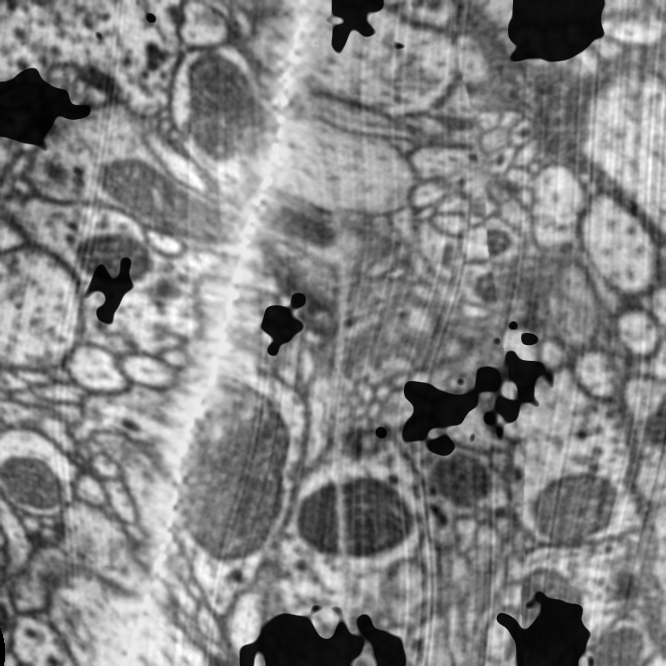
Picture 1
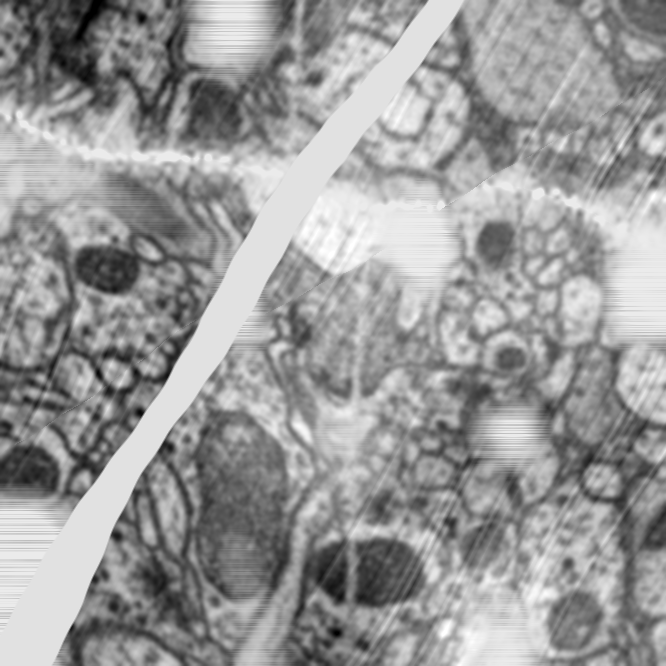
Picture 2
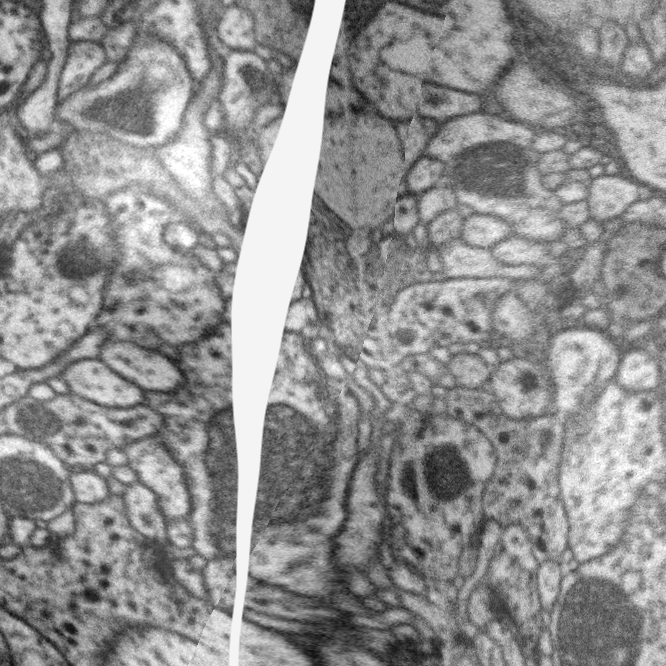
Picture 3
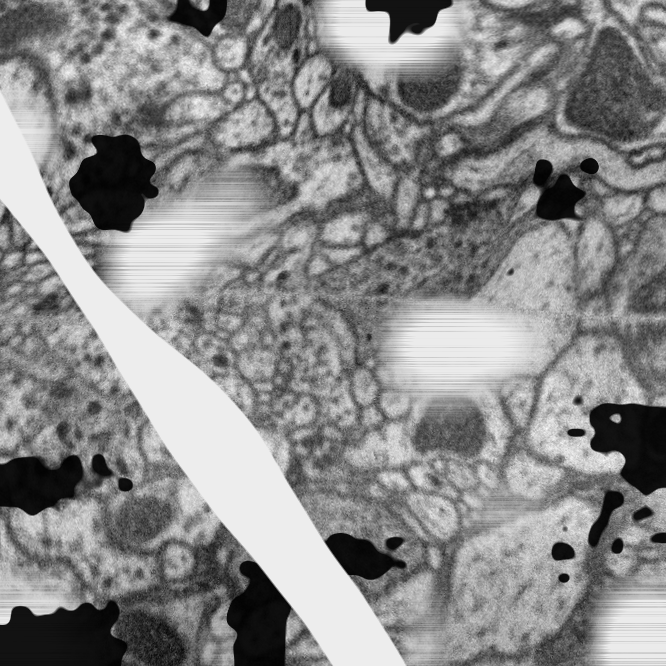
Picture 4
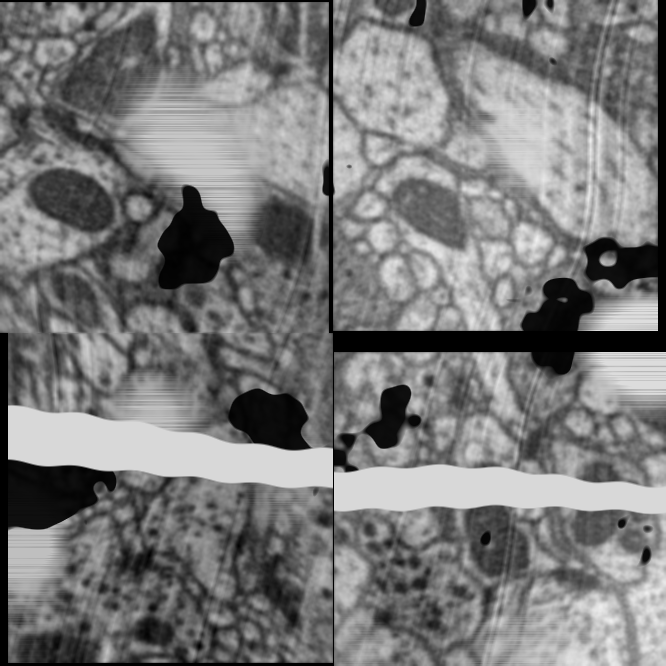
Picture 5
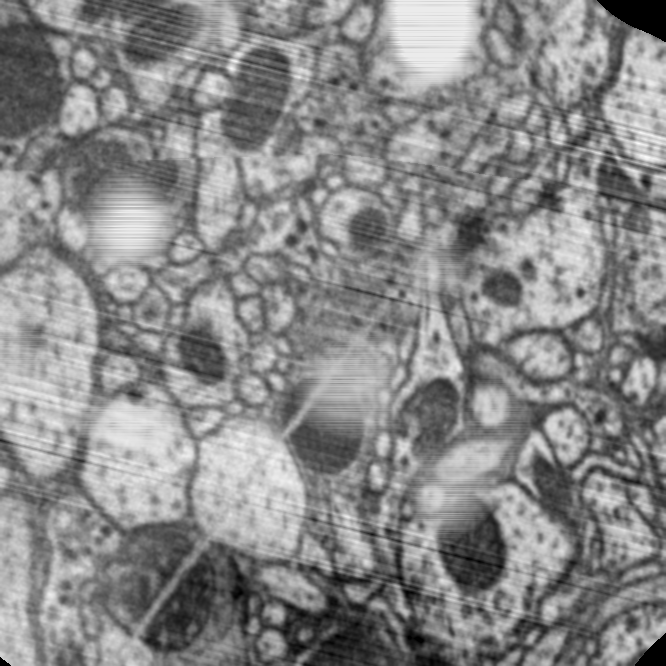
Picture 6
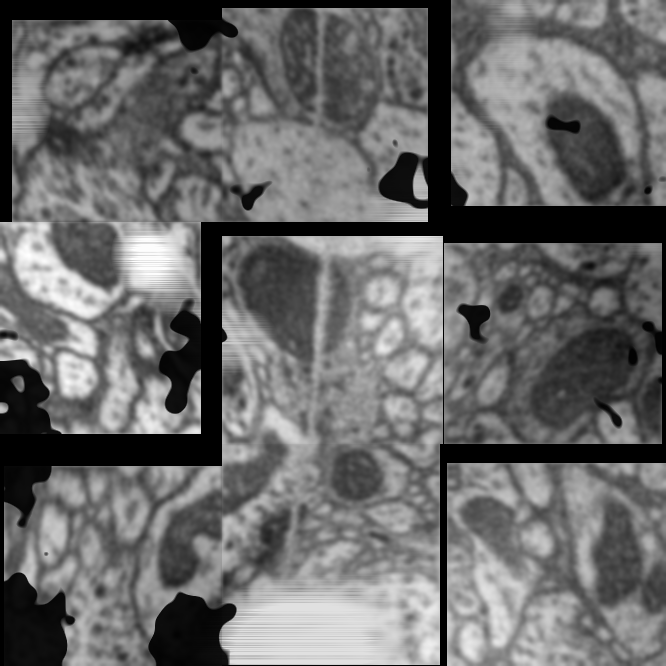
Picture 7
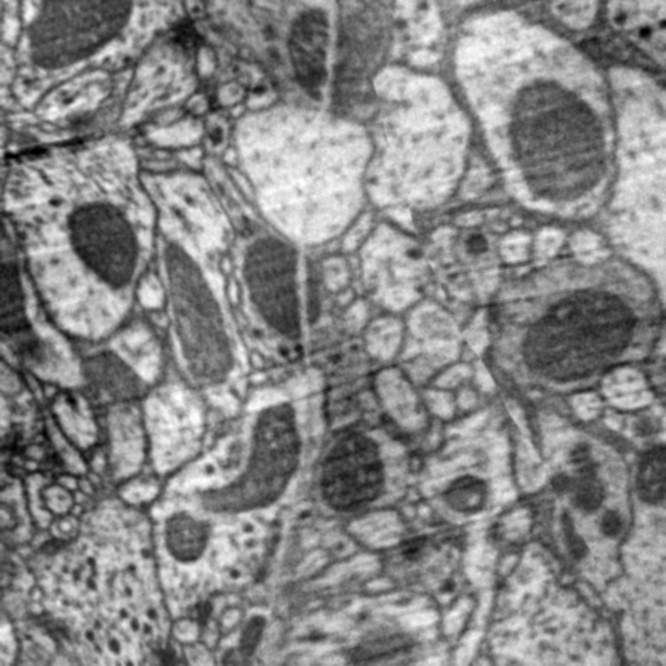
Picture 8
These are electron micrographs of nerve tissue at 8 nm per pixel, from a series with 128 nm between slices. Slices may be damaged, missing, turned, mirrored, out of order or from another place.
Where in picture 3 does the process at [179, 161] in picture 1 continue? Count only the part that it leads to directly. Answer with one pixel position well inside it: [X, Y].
[145, 100]

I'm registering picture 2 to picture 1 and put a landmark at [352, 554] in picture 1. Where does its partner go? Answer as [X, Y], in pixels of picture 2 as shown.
[359, 604]

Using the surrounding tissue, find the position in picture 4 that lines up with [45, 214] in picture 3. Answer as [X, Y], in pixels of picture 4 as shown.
[483, 25]

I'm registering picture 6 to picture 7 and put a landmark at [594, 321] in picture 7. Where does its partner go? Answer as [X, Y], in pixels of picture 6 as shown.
[85, 228]

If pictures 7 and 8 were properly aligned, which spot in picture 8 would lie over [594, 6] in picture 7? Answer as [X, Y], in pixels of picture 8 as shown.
[583, 15]

